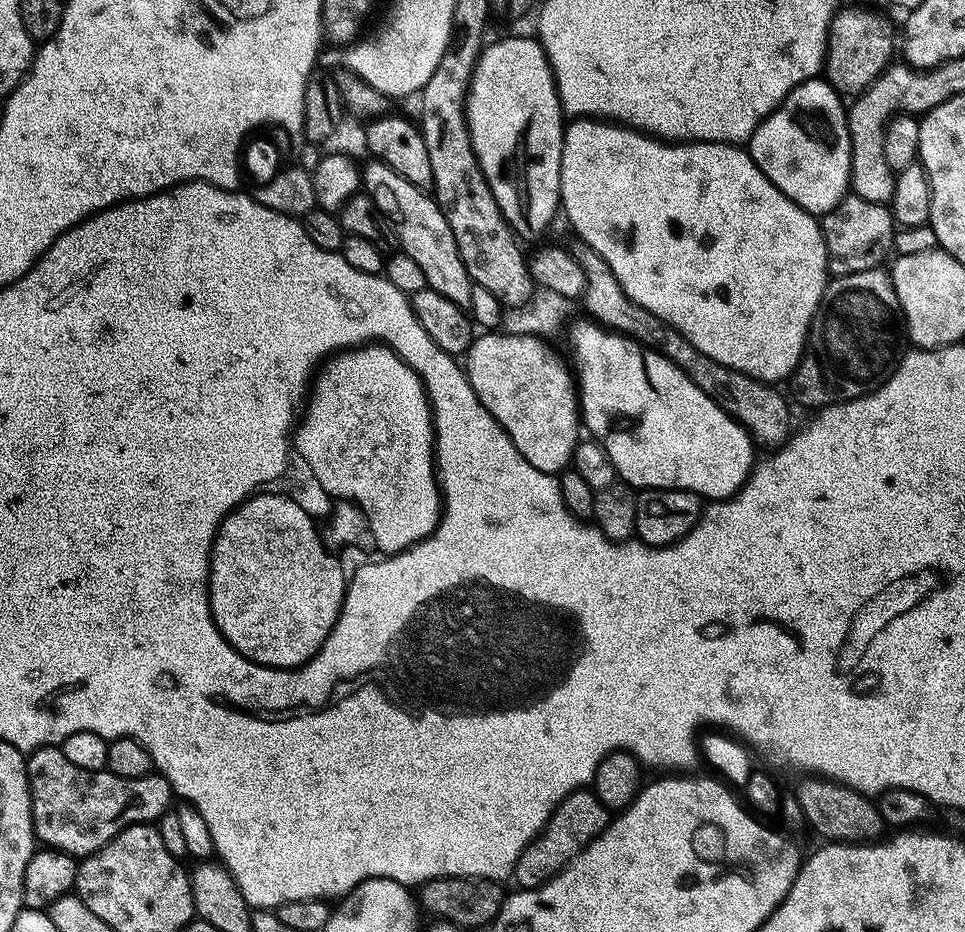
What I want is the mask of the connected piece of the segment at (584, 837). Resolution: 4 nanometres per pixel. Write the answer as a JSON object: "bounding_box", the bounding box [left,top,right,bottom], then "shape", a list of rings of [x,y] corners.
{"bounding_box":[514,790,610,890],"shape":[[[573,790],[567,796],[561,799],[560,803],[555,805],[554,811],[547,817],[542,831],[523,849],[524,853],[519,853],[518,859],[514,864],[514,877],[521,889],[531,890],[548,883],[557,872],[561,871],[577,854],[584,851],[593,840],[597,840],[604,833],[604,829],[610,823],[610,813],[605,808],[604,803],[596,796],[592,790]]]}

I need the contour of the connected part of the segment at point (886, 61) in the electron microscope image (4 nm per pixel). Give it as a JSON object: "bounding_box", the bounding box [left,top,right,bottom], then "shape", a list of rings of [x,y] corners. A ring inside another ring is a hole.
{"bounding_box":[826,8,898,98],"shape":[[[846,8],[837,11],[828,31],[826,79],[841,97],[856,98],[867,92],[873,82],[888,71],[893,63],[892,55],[895,52],[897,55],[898,44],[892,41],[892,28],[882,17],[863,12],[860,8]]]}

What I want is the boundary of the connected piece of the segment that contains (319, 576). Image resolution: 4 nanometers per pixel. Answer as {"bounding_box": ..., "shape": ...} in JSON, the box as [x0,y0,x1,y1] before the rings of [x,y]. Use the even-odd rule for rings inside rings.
{"bounding_box":[208,498,350,668],"shape":[[[268,498],[256,500],[242,512],[238,512],[224,528],[221,533],[219,547],[212,554],[212,574],[208,578],[208,601],[212,604],[212,617],[218,626],[218,630],[226,637],[228,644],[236,652],[241,652],[248,660],[253,660],[256,664],[261,664],[267,668],[300,668],[308,661],[314,659],[322,650],[322,646],[330,638],[334,626],[340,621],[340,611],[344,609],[344,595],[348,592],[348,582],[350,579],[349,569],[346,562],[334,560],[334,555],[330,549],[326,549],[325,542],[320,542],[312,524],[310,524],[310,514],[303,510],[298,510],[292,502],[280,498]]]}

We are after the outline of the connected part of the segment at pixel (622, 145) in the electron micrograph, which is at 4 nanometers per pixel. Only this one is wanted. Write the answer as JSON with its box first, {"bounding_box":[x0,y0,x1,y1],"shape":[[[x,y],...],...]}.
{"bounding_box":[562,118,830,385],"shape":[[[580,118],[567,125],[564,133],[564,153],[562,154],[562,212],[568,215],[579,239],[589,244],[597,254],[614,270],[614,278],[622,290],[638,302],[650,314],[662,318],[674,330],[678,330],[706,358],[714,358],[730,370],[738,370],[763,384],[779,385],[779,380],[791,381],[804,359],[804,349],[809,347],[810,333],[822,302],[822,294],[830,283],[828,271],[828,251],[821,221],[799,208],[762,170],[752,161],[751,155],[743,147],[731,144],[698,144],[695,142],[665,142],[627,126],[617,126],[612,122],[601,122],[596,118]]]}

